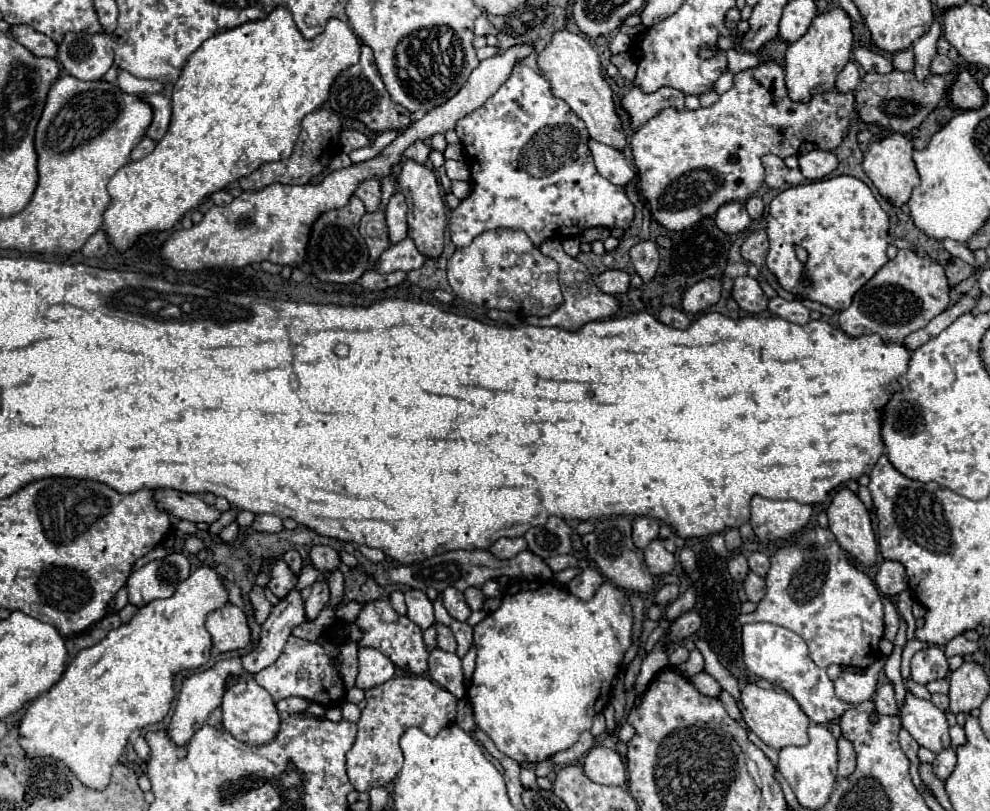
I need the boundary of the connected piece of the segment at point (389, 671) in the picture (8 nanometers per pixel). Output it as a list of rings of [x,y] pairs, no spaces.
[[[364,647],[358,651],[358,677],[356,677],[356,687],[358,689],[372,689],[388,679],[394,677],[394,663],[378,649]]]

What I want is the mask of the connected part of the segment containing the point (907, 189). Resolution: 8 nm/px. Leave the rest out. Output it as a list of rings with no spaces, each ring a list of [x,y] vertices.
[[[892,133],[888,137],[872,143],[868,147],[868,151],[864,153],[862,169],[872,179],[872,183],[880,191],[880,195],[886,197],[896,207],[904,205],[910,199],[912,189],[918,187],[918,183],[920,183],[918,171],[916,171],[914,161],[912,161],[912,143],[904,135],[900,135],[900,133]]]

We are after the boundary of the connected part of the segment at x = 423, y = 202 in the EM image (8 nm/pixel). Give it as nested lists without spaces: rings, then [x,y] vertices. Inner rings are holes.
[[[410,159],[402,163],[398,175],[398,187],[408,203],[408,237],[416,243],[418,251],[428,259],[438,259],[444,249],[444,229],[447,226],[446,209],[440,195],[440,185],[434,177],[434,171],[426,165],[418,165]]]

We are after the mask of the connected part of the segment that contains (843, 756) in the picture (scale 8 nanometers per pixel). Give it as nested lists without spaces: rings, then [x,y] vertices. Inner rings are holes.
[[[840,737],[838,739],[838,757],[840,757],[840,765],[838,765],[838,777],[844,779],[846,775],[852,775],[854,773],[854,767],[856,767],[856,753],[854,753],[854,745]]]

